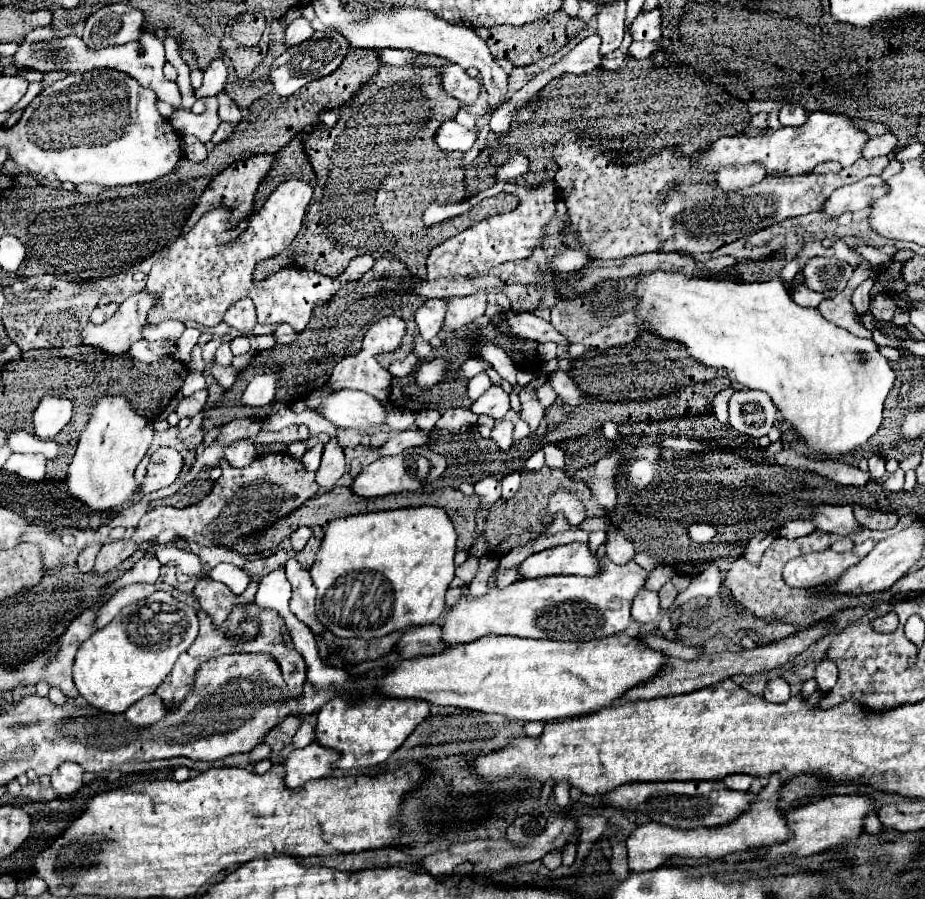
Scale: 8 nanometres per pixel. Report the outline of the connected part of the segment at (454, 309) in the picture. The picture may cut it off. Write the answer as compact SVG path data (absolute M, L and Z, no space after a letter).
M476 292L472 296L454 298L448 304L446 318L442 322L442 332L458 332L472 324L486 310L486 292Z

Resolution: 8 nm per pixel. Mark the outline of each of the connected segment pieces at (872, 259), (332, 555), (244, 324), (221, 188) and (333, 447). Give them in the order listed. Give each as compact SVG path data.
M858 246L856 251L866 258L875 268L882 268L892 262L894 255L881 253L877 248L872 246Z
M418 506L370 512L338 518L328 524L324 540L310 566L312 582L318 590L316 608L318 620L328 624L330 632L342 638L382 638L410 624L434 624L444 612L444 594L454 578L456 530L444 508Z
M238 300L238 304L234 304L226 312L224 322L240 332L252 332L252 328L256 326L256 310L252 300Z
M256 154L256 156L250 156L250 158L246 158L246 160L238 160L238 162L230 164L228 168L224 168L224 170L208 184L206 192L200 196L200 202L198 202L196 208L192 210L192 216L186 220L184 232L188 232L188 230L194 226L194 222L198 222L198 218L200 218L202 214L206 214L208 210L218 208L218 206L222 206L222 204L234 208L234 210L232 210L232 222L234 222L234 224L236 224L238 220L244 220L244 218L254 210L254 196L256 196L256 190L258 190L258 186L264 182L264 178L268 176L268 172L272 170L274 162L276 162L276 156L274 156L274 154Z
M332 428L328 436L330 438L324 446L322 464L316 472L316 480L322 488L332 488L338 482L338 478L342 478L342 474L346 472L346 456L342 452L342 446L336 440L336 428Z

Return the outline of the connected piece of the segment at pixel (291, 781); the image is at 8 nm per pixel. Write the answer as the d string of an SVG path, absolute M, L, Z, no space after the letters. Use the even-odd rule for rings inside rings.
M318 742L310 744L302 750L294 750L284 762L286 786L294 790L312 778L330 776L334 772L334 764L340 760L340 756L342 754L338 750L326 748Z

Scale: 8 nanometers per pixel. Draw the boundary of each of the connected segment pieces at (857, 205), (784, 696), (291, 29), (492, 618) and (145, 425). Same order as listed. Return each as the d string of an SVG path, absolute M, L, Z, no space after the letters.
M866 176L850 186L838 188L830 200L822 206L826 214L840 216L844 212L856 212L872 206L874 200L886 196L890 192L890 186L880 176Z
M776 678L776 680L770 680L766 690L764 690L764 698L768 702L774 702L774 704L784 704L790 700L790 688L786 684L784 678Z
M298 18L298 20L294 20L294 22L286 28L284 44L286 44L286 48L292 48L294 44L300 44L300 42L308 40L312 34L314 34L314 28L310 26L310 22L304 20L304 18Z
M606 541L597 551L600 570L594 576L546 576L538 580L522 580L514 582L508 588L492 588L480 598L464 596L454 608L448 610L444 622L444 642L448 644L466 644L480 640L484 636L516 636L516 638L544 638L544 640L566 640L566 642L584 642L606 638L624 632L630 626L630 608L634 596L646 584L646 570L638 566L634 560L626 564L614 564L606 556Z
M102 394L90 406L90 420L78 440L76 454L68 470L68 492L88 504L92 510L124 508L138 492L134 482L134 470L148 454L154 440L152 422L132 408L124 396Z

